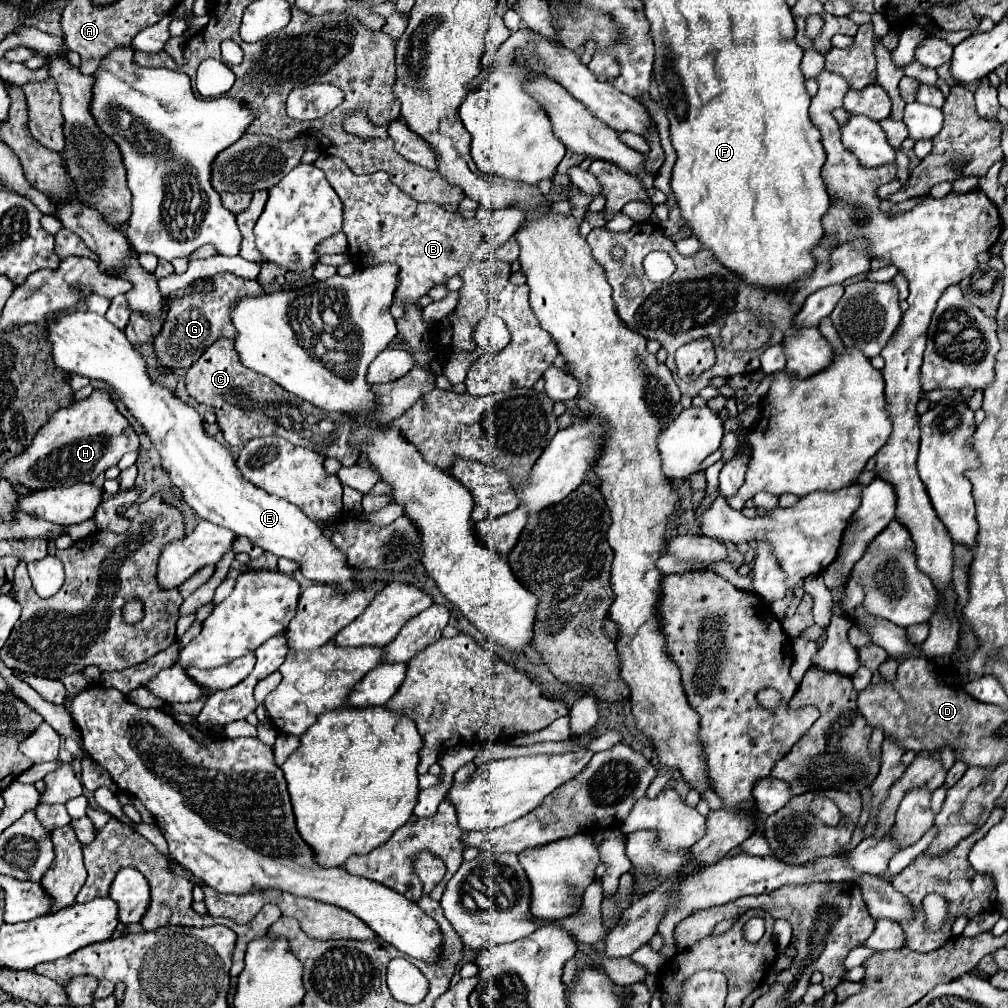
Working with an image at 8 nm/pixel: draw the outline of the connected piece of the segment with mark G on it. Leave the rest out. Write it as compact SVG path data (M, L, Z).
M216 274L216 290L210 294L204 292L192 292L184 300L174 300L172 310L168 312L168 318L160 330L158 336L154 336L154 350L158 356L158 364L168 370L188 370L208 346L212 346L218 338L232 338L236 332L232 328L228 308L240 298L240 296L260 296L262 286L254 280L246 280L234 274Z

